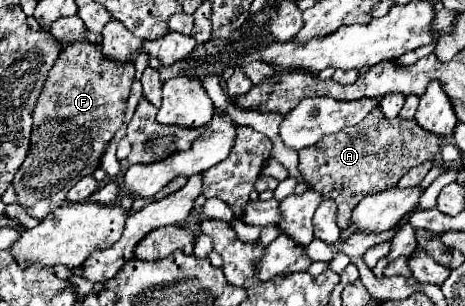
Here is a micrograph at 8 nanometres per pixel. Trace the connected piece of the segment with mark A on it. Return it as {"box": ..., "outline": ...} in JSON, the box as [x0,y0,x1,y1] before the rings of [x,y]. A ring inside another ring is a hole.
{"box":[299,108,439,230],"outline":[[[373,108],[357,126],[345,128],[335,136],[325,136],[319,140],[319,144],[311,148],[303,148],[299,152],[299,170],[303,178],[313,186],[313,190],[321,192],[323,200],[333,200],[337,204],[337,226],[345,230],[351,224],[351,212],[353,208],[369,194],[383,192],[389,188],[395,188],[397,182],[413,168],[419,166],[423,160],[435,158],[439,152],[439,138],[423,128],[415,120],[403,120],[403,118],[385,118],[381,108]]]}

